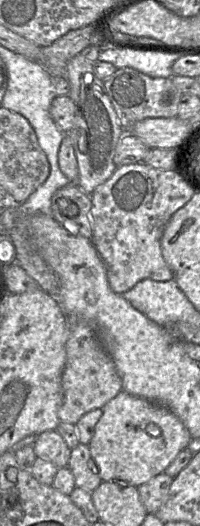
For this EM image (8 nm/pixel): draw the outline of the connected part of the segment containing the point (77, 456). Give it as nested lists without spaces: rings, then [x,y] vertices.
[[[79,443],[72,449],[68,467],[74,475],[75,485],[79,488],[93,492],[102,482],[89,445]]]

